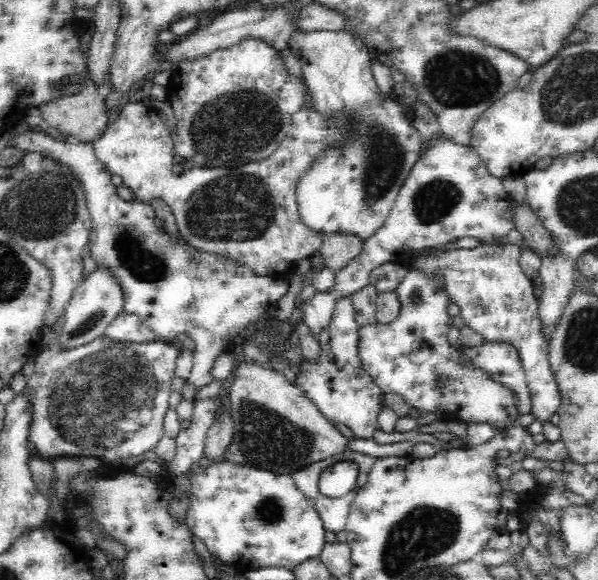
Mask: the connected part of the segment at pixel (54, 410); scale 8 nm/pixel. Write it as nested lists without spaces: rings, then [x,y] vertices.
[[[105,335],[90,341],[90,343],[70,349],[64,349],[60,345],[52,345],[50,349],[45,348],[36,359],[33,359],[36,368],[30,377],[26,377],[26,387],[24,392],[28,398],[31,408],[31,423],[28,427],[28,442],[36,448],[34,455],[44,459],[45,461],[53,461],[55,458],[96,458],[105,464],[122,463],[121,460],[128,458],[137,458],[150,450],[155,450],[160,439],[164,437],[165,427],[164,418],[168,411],[168,398],[171,394],[171,385],[175,377],[175,368],[177,367],[177,359],[181,355],[179,345],[163,343],[162,340],[155,340],[151,343],[130,343],[130,342],[114,342]]]

